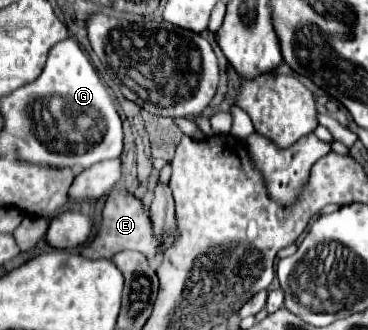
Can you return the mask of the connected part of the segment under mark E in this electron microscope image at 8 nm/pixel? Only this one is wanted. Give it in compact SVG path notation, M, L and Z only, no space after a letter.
M113 189L109 193L109 199L107 199L105 207L103 207L103 223L99 227L99 233L91 241L91 245L83 249L83 255L89 257L89 259L101 259L101 257L111 259L115 253L119 253L123 249L141 251L143 255L147 255L151 259L151 257L155 257L157 241L153 237L151 221L147 217L145 209L143 209L143 203L125 189Z

